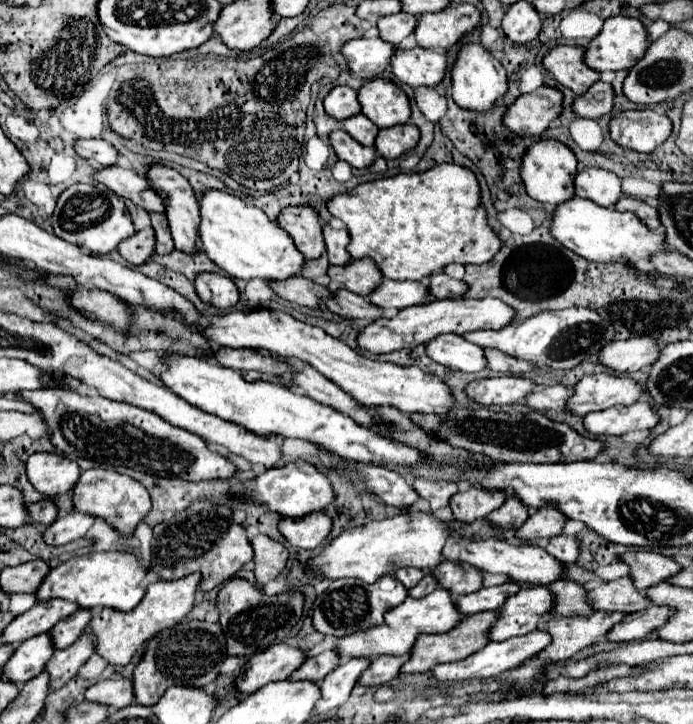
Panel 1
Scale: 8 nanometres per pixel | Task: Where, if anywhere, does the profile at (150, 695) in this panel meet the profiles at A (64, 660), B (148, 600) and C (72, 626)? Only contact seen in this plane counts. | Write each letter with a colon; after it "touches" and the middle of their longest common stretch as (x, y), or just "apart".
A: apart
B: touches (162, 630)
C: apart

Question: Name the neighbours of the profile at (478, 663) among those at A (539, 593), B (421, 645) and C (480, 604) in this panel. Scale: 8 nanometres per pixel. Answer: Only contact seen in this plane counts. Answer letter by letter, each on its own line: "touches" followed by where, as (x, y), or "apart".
A: touches (513, 636)
B: touches (461, 659)
C: apart

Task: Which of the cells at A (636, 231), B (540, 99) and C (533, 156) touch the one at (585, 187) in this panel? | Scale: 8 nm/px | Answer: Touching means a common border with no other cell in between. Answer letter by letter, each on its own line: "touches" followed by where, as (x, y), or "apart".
A: touches (594, 202)
B: apart
C: touches (574, 183)

